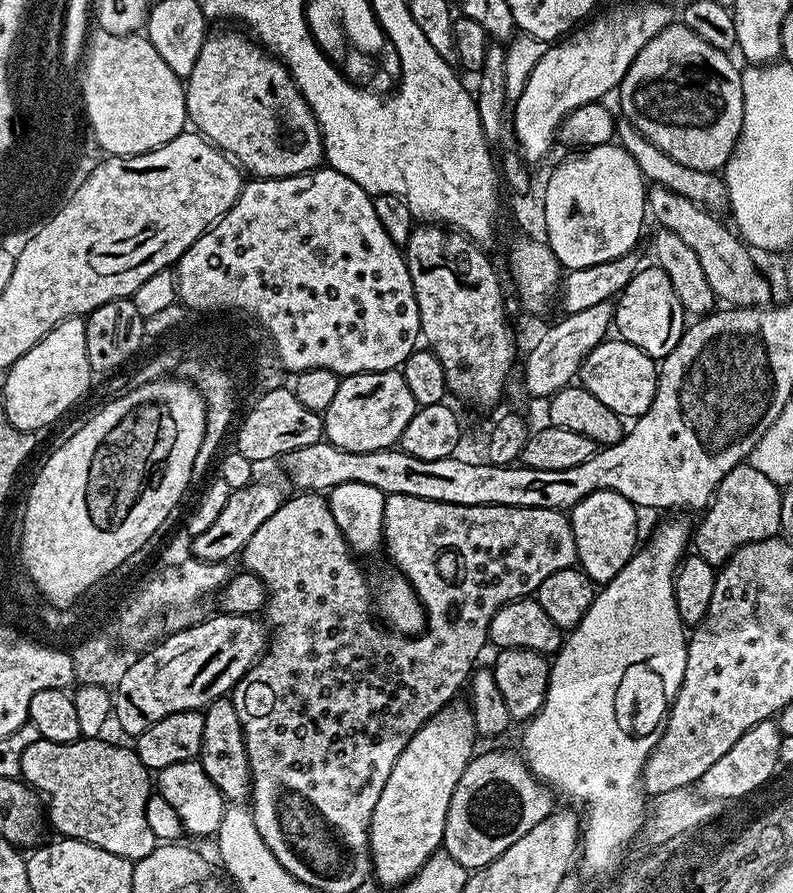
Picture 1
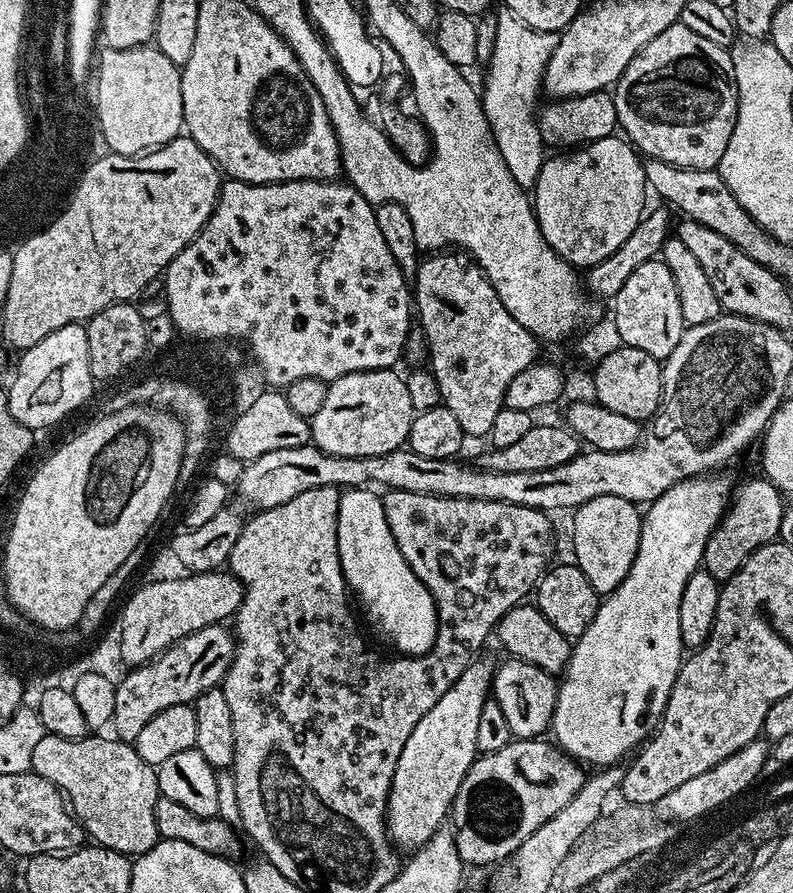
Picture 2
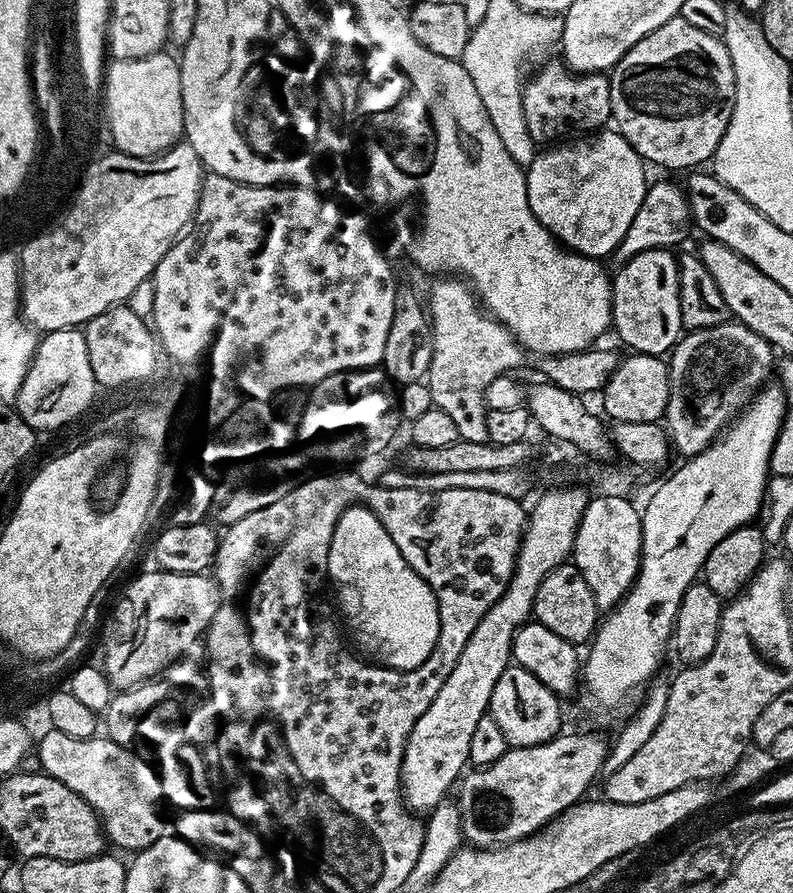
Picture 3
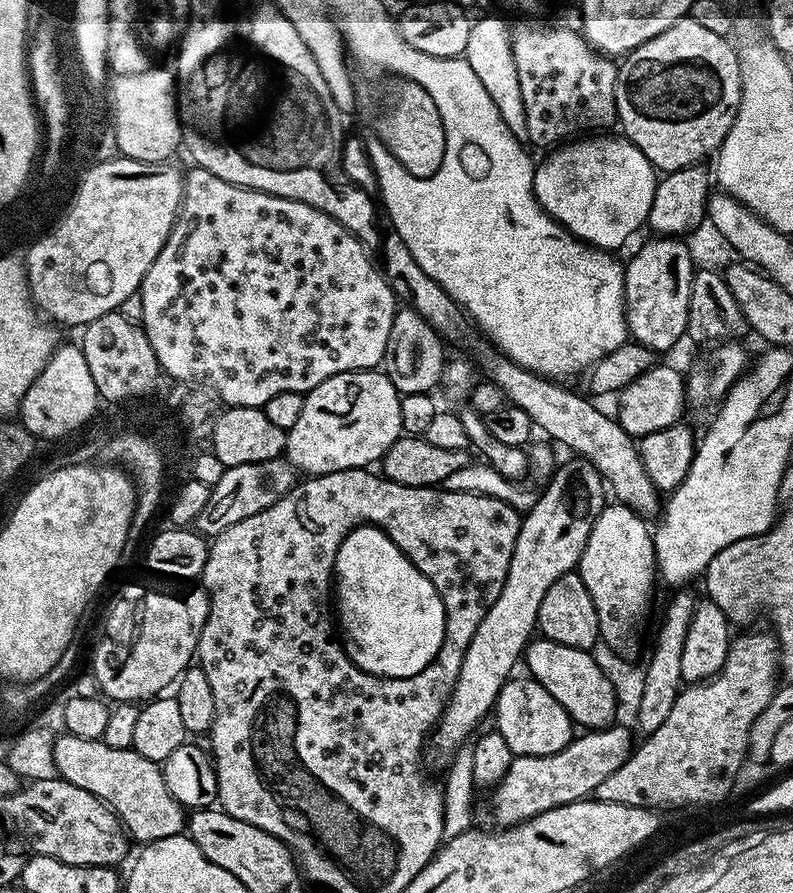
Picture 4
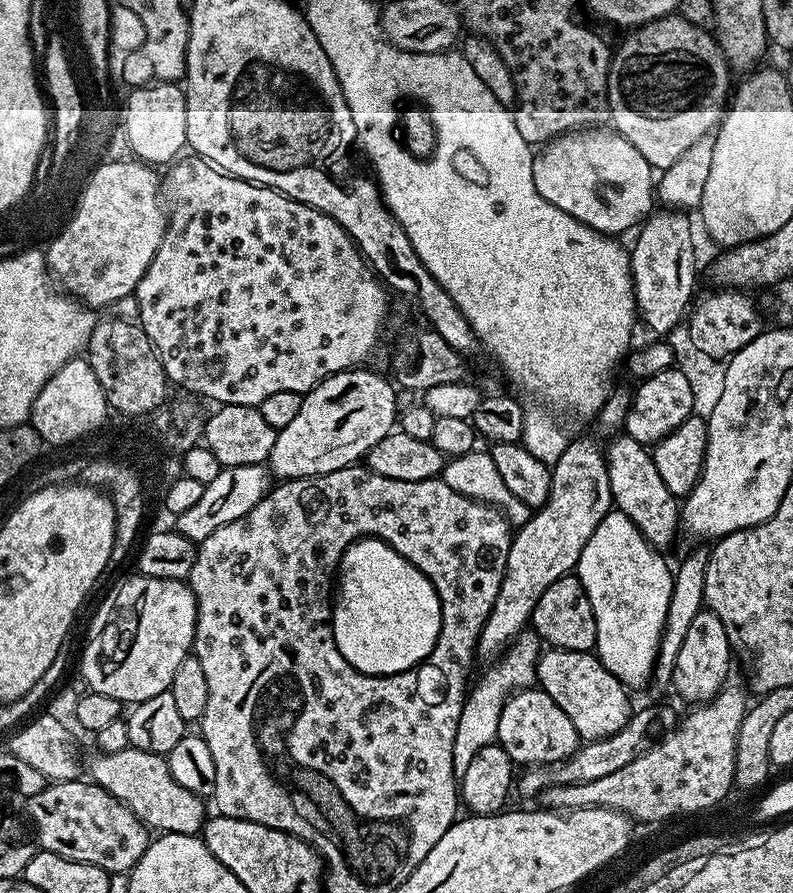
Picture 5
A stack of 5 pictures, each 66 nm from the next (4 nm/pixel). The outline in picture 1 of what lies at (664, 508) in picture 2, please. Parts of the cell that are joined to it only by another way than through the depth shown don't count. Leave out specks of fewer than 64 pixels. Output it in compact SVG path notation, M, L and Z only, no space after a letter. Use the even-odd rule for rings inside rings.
M668 520L648 540L648 545L641 547L630 558L622 570L610 583L603 585L597 591L590 610L578 622L575 628L565 635L564 643L561 644L559 652L551 657L548 669L548 689L546 698L538 710L538 714L523 725L524 733L520 736L520 748L524 762L528 769L533 772L536 779L547 784L553 793L569 796L576 804L581 804L588 811L582 820L582 858L588 862L599 864L602 868L612 868L616 860L620 859L624 852L624 844L641 835L641 828L646 815L646 793L642 787L644 775L644 763L650 758L650 754L656 749L656 743L660 740L660 733L664 721L668 715L670 702L678 694L682 686L682 674L686 674L686 654L688 653L688 640L686 639L686 626L680 620L678 606L674 598L674 582L676 581L676 569L680 567L681 560L686 555L686 547L690 544L690 524L684 520Z

